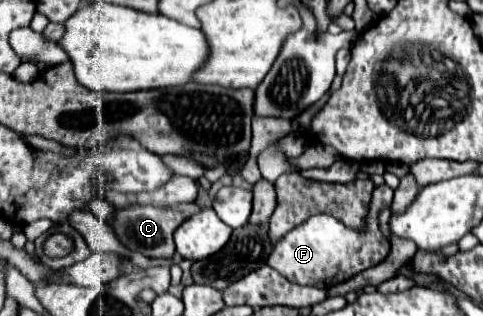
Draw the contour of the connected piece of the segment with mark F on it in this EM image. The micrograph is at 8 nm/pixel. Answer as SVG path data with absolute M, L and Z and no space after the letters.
M387 184L375 186L365 224L363 228L357 228L357 230L341 224L341 220L329 214L309 216L301 226L297 226L295 230L289 230L285 238L279 238L273 252L269 254L267 264L293 284L321 286L323 290L345 282L351 276L371 266L377 266L389 254L389 240L383 236L379 228L379 214L383 208L391 206L391 200L393 200L393 190Z

